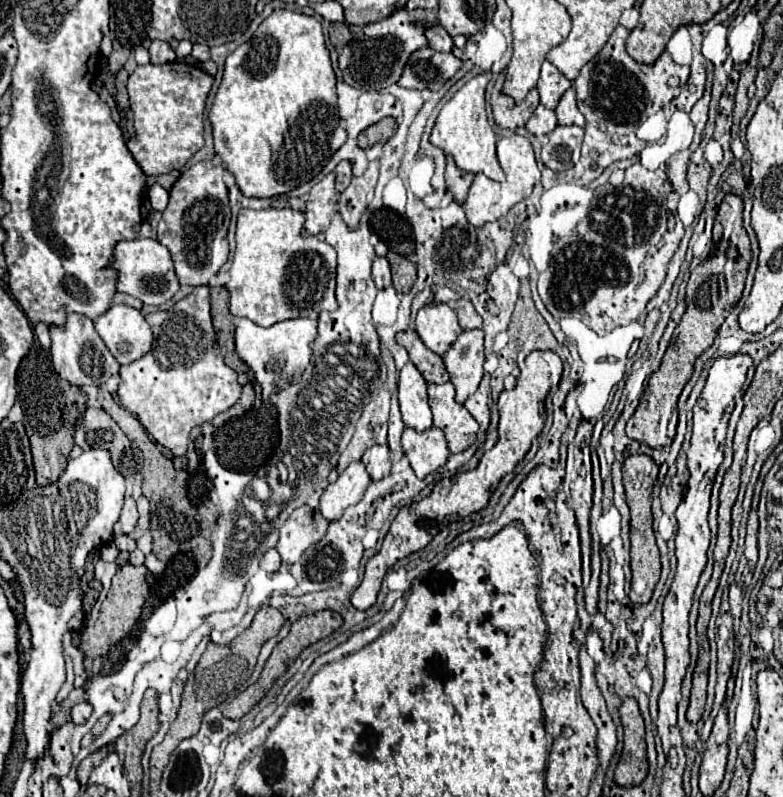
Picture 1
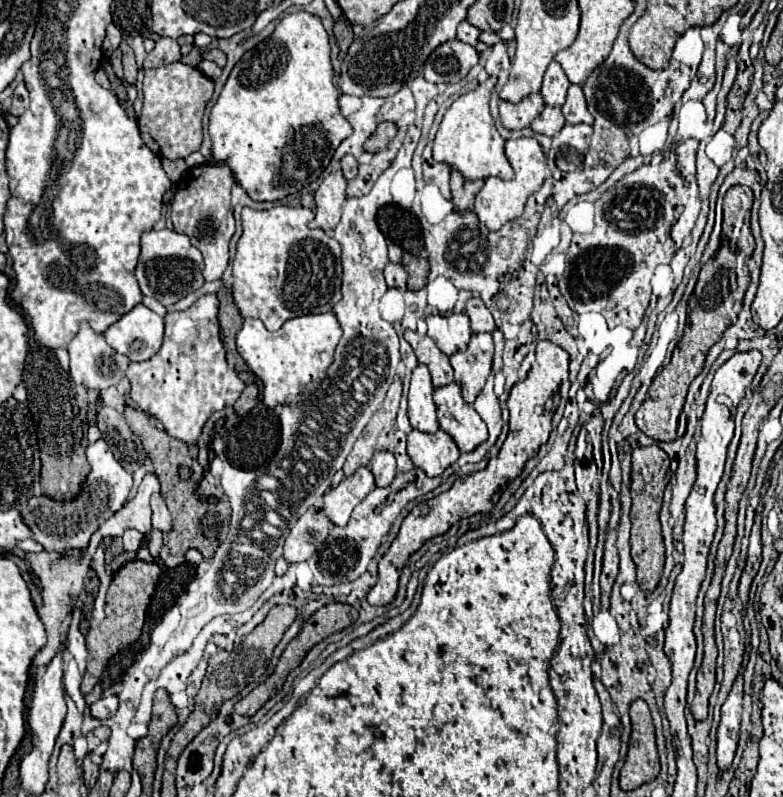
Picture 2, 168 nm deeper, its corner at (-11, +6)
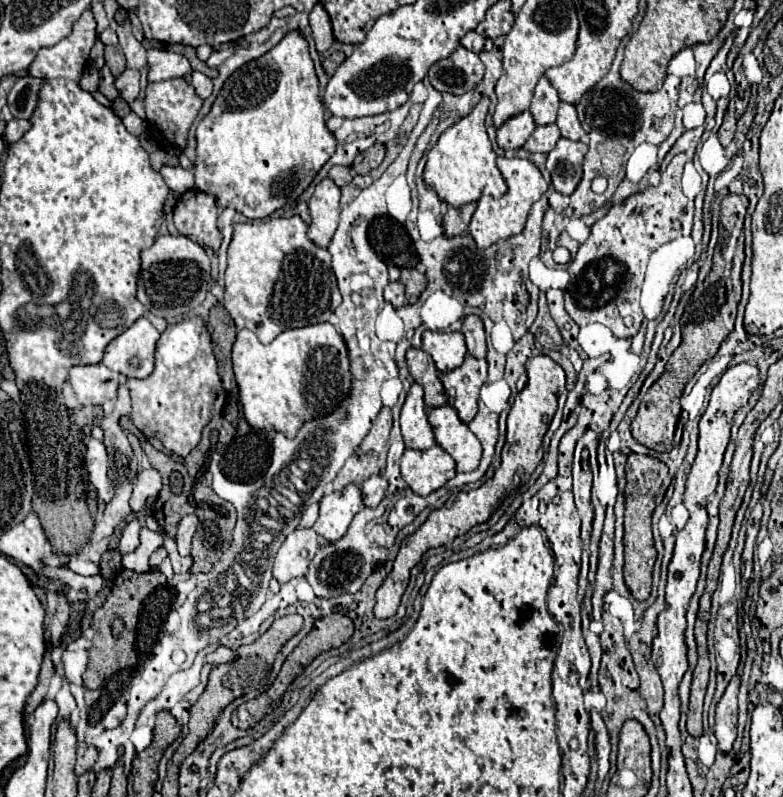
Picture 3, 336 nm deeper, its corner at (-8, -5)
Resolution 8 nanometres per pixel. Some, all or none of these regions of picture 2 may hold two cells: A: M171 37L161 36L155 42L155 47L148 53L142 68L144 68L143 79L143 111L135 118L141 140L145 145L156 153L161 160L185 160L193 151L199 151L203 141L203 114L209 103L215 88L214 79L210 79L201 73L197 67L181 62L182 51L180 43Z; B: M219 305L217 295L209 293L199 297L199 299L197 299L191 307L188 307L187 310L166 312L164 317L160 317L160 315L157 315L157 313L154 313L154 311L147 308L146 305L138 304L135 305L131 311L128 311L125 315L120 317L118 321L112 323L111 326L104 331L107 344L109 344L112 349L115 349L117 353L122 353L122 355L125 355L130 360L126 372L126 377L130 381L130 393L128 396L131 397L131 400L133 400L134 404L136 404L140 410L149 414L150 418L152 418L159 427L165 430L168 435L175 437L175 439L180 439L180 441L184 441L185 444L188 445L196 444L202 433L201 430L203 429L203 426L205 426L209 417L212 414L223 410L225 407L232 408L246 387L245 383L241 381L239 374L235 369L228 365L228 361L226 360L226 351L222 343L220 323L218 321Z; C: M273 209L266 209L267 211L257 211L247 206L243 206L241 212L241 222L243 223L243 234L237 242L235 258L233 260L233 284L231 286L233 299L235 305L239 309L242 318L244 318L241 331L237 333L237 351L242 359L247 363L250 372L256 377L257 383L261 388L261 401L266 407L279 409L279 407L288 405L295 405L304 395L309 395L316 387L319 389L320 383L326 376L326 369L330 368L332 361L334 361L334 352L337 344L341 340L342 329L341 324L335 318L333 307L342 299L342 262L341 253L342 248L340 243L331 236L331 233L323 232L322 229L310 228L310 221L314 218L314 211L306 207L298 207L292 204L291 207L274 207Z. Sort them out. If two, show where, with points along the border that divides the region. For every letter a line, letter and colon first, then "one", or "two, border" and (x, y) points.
A: two, border (180, 60), (162, 64), (144, 69)
B: two, border (164, 317), (163, 336), (156, 352), (145, 360), (130, 362)
C: two, border (332, 311), (292, 316), (275, 330), (268, 330), (258, 318), (244, 318)

